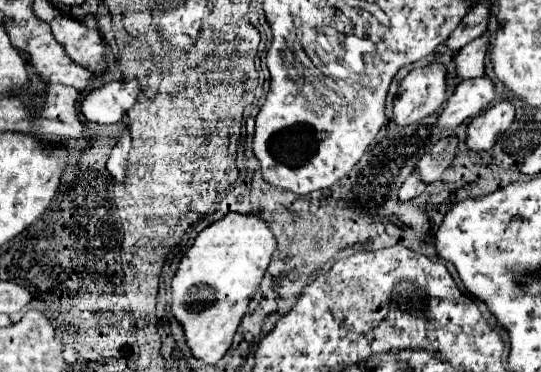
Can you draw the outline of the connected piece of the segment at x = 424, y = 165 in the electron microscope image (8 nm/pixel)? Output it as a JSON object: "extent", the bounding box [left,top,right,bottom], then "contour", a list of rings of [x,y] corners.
{"extent":[415,136,457,182],"contour":[[[457,136],[441,138],[415,166],[421,172],[423,182],[435,182],[453,164],[457,156]]]}

